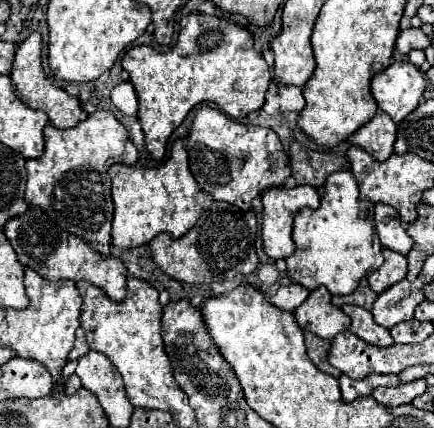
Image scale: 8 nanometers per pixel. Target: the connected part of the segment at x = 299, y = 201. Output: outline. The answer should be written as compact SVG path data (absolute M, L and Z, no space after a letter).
M295 186L291 190L285 188L269 188L263 192L263 216L261 216L261 236L263 236L263 248L269 258L287 258L295 252L295 242L291 238L293 230L293 218L299 212L299 208L309 206L317 208L319 206L319 194L311 186Z

